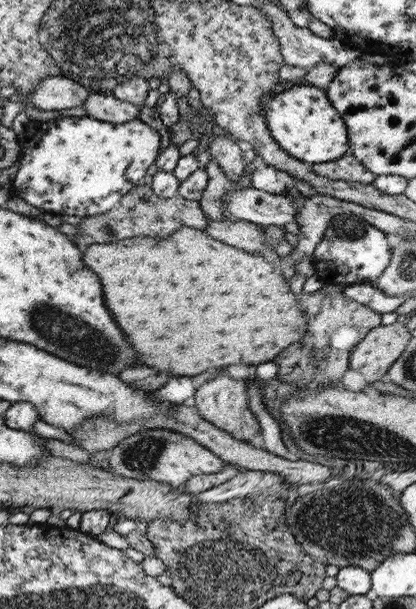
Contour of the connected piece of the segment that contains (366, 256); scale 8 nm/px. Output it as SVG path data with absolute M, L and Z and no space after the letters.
M336 217L328 223L321 240L312 253L314 275L322 284L346 286L355 283L373 285L390 259L390 237L363 219Z

